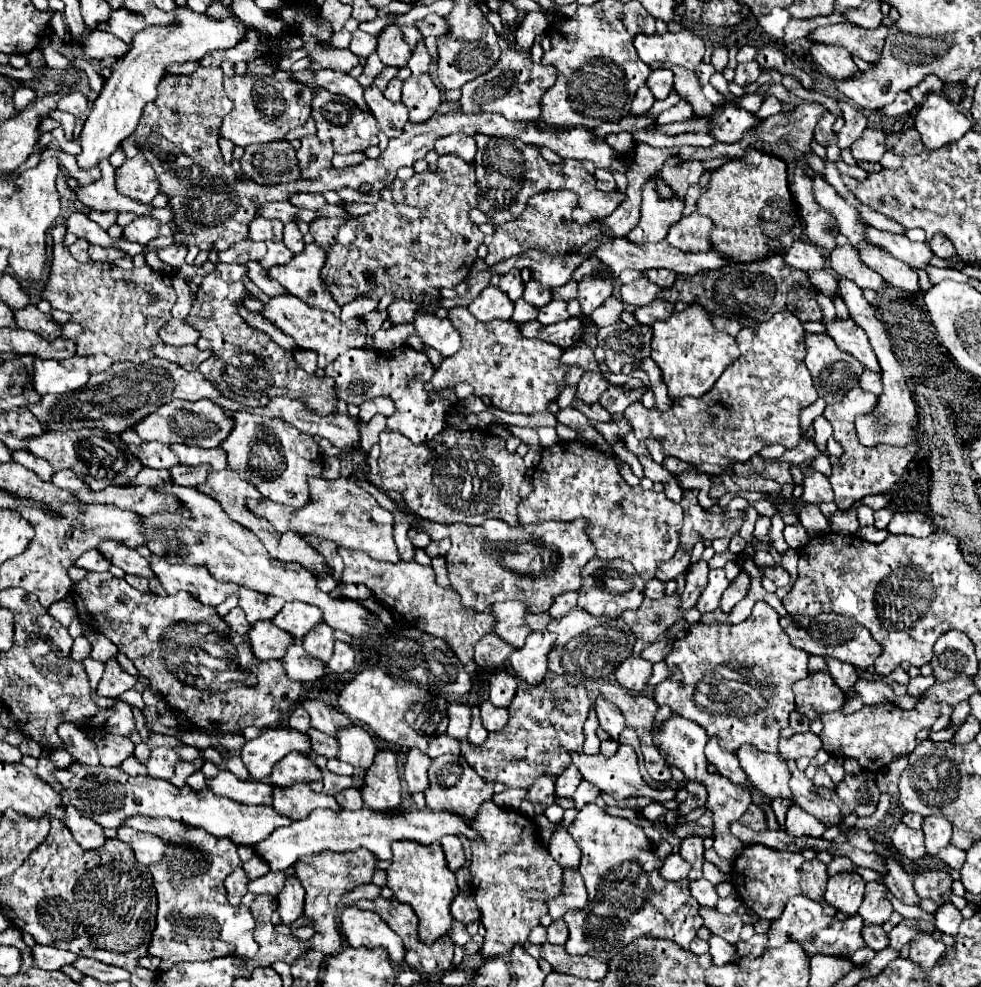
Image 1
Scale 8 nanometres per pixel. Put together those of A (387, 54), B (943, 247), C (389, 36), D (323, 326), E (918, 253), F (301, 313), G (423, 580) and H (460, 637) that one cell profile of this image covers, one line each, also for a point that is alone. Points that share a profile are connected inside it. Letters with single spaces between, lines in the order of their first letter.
A C
B
D F
E
G H

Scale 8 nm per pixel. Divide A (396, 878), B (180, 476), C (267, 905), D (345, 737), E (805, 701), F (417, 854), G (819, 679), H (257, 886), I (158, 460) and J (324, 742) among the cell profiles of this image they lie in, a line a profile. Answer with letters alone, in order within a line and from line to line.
A F
B
C
D
E G
H
I
J

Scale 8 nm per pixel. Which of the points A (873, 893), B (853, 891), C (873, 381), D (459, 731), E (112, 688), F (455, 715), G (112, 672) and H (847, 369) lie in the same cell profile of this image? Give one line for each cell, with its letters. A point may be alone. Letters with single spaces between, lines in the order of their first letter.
A
B
C
D F
E G
H

